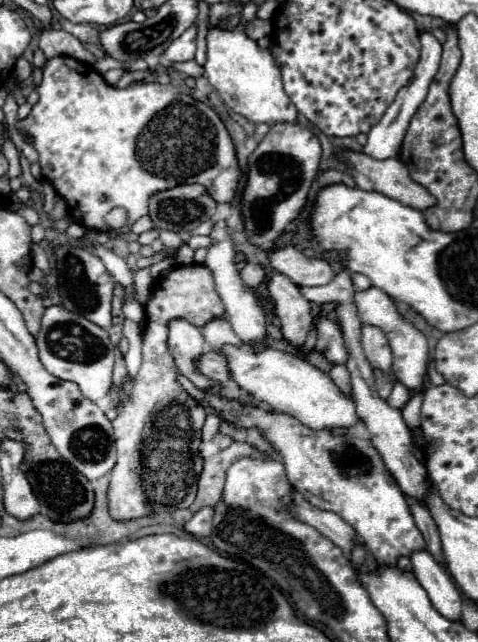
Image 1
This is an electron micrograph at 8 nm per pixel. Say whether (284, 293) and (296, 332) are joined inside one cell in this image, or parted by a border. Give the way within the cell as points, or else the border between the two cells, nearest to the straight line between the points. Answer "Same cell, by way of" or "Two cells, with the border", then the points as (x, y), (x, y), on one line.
Same cell, by way of (291, 312)

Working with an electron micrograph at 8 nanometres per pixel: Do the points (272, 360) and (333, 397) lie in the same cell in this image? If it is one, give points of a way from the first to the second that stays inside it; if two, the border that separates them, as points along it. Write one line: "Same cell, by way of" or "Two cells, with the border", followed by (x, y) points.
Same cell, by way of (303, 379)

